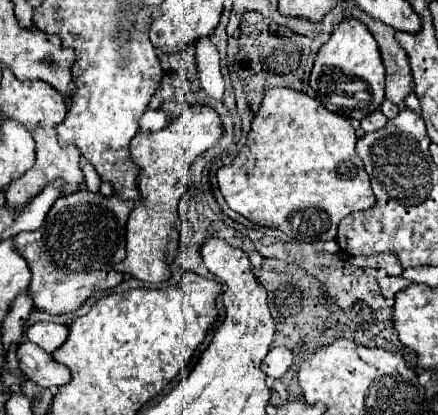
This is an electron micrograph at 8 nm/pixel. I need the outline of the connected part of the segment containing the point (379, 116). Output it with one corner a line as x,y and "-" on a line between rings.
376,109
374,113
370,113
368,117
364,117
362,119
362,129
366,131
366,133
370,133
370,131
378,131
378,129
382,129
384,125
386,125
386,117
384,117
384,113
380,111
380,109

